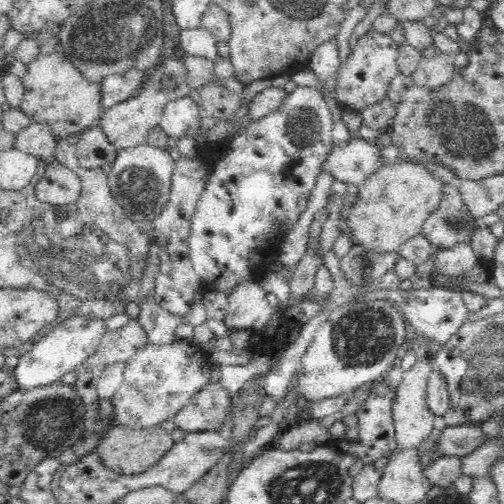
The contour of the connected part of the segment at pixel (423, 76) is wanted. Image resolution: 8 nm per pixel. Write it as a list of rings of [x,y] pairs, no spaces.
[[[428,54],[409,78],[414,87],[438,91],[453,80],[454,68],[453,54],[442,54],[442,56]]]

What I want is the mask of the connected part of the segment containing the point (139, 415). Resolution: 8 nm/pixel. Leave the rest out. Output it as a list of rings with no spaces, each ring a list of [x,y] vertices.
[[[144,336],[145,341],[136,347],[131,355],[127,357],[125,361],[121,362],[123,368],[123,377],[118,387],[118,390],[113,392],[113,395],[109,398],[112,403],[112,414],[114,414],[113,420],[115,424],[124,427],[130,427],[134,430],[144,430],[154,428],[155,426],[162,425],[164,420],[171,420],[173,416],[178,412],[183,404],[186,404],[186,401],[195,393],[198,392],[198,389],[206,384],[210,380],[210,372],[213,365],[213,361],[210,351],[208,351],[207,344],[197,343],[193,339],[192,340],[170,340],[166,344],[155,344],[154,340],[148,340],[147,336]]]

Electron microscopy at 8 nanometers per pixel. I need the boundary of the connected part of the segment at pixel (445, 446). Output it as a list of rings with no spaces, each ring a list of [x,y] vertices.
[[[458,425],[448,426],[440,430],[438,439],[433,445],[433,454],[437,454],[438,457],[443,456],[464,456],[470,454],[484,438],[482,437],[482,431],[475,426]]]

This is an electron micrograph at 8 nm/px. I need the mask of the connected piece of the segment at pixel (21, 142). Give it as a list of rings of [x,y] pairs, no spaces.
[[[33,122],[21,132],[16,133],[16,148],[26,154],[48,159],[58,146],[56,134],[44,123]]]

